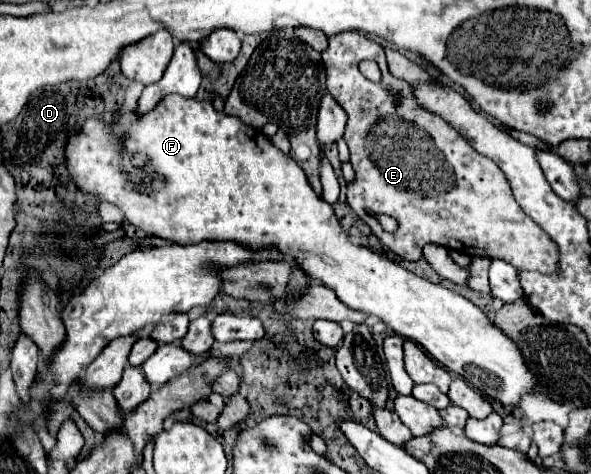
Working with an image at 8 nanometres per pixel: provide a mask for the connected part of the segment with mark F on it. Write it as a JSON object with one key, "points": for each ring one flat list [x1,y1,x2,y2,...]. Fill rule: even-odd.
{"points":[[167,94,147,114,137,114,133,110,117,116,117,122,105,122,101,116,93,116,81,126,81,132,69,134,63,154,69,178,77,190,87,196,95,196,99,202,109,202,121,208,127,222,145,234,183,246,203,240,239,242,241,246,249,246,253,252,263,252,273,246,283,258,291,258,291,262,297,264,311,280,331,288,343,304,353,310,373,314,393,328,395,334,415,340,439,364,459,374,467,384,471,382,471,386,485,396,499,400,503,406,517,406,521,392,535,390,535,380,531,378,519,348,503,332,499,332,475,304,439,284,415,276,369,248,351,244,335,216,333,206,313,192,303,168,297,166,289,154,275,148,261,130,247,126,237,116,217,112,211,102],[121,132,131,134,129,140,125,140,125,154],[139,168,145,174,157,174,157,178,149,182,149,188,145,184,139,186]]}

